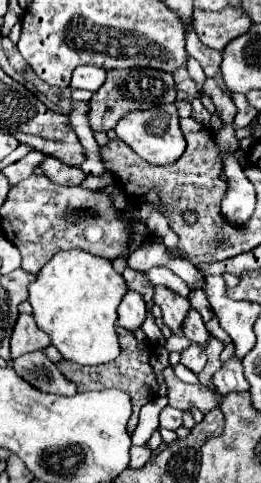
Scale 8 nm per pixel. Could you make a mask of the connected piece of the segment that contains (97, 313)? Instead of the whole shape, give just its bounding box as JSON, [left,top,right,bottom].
[29,250,127,364]

